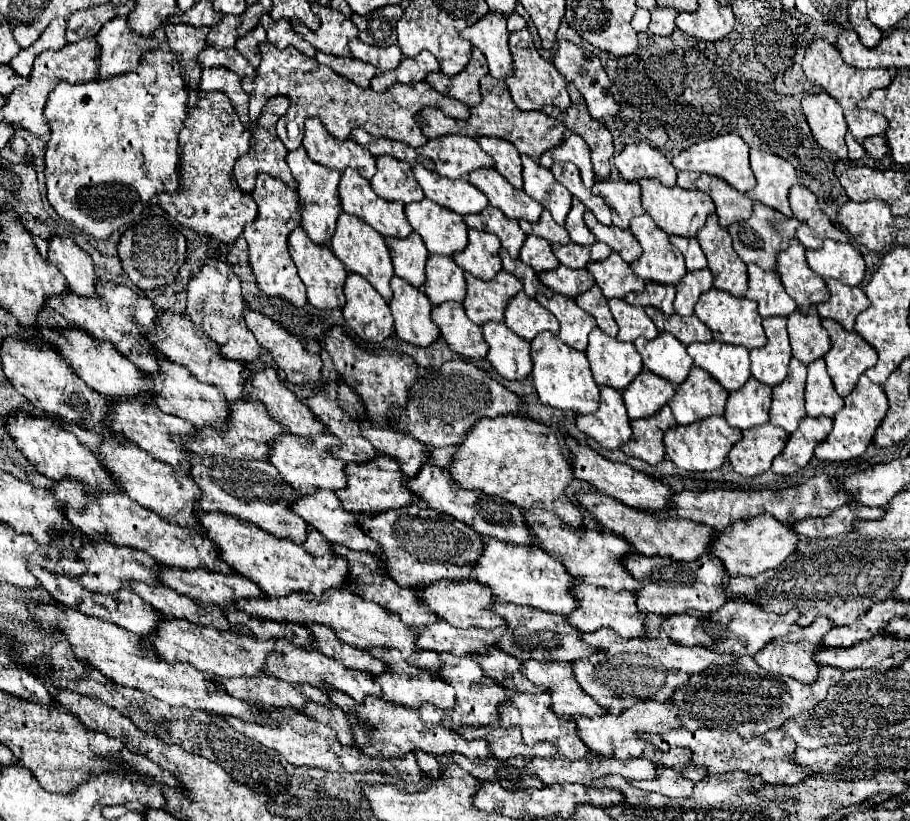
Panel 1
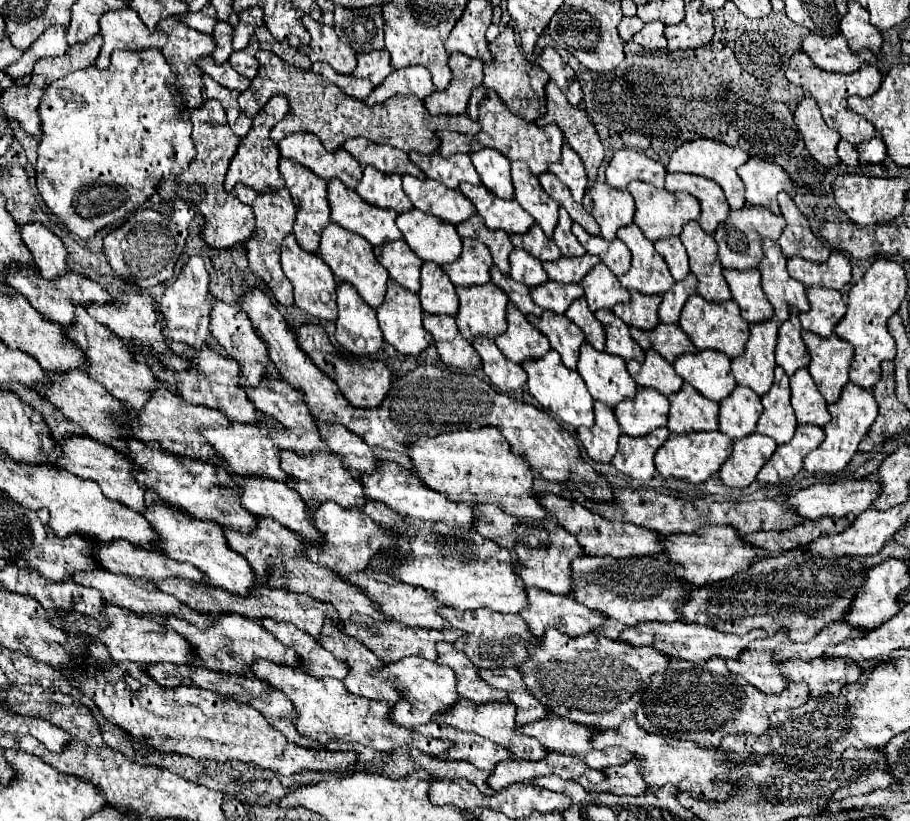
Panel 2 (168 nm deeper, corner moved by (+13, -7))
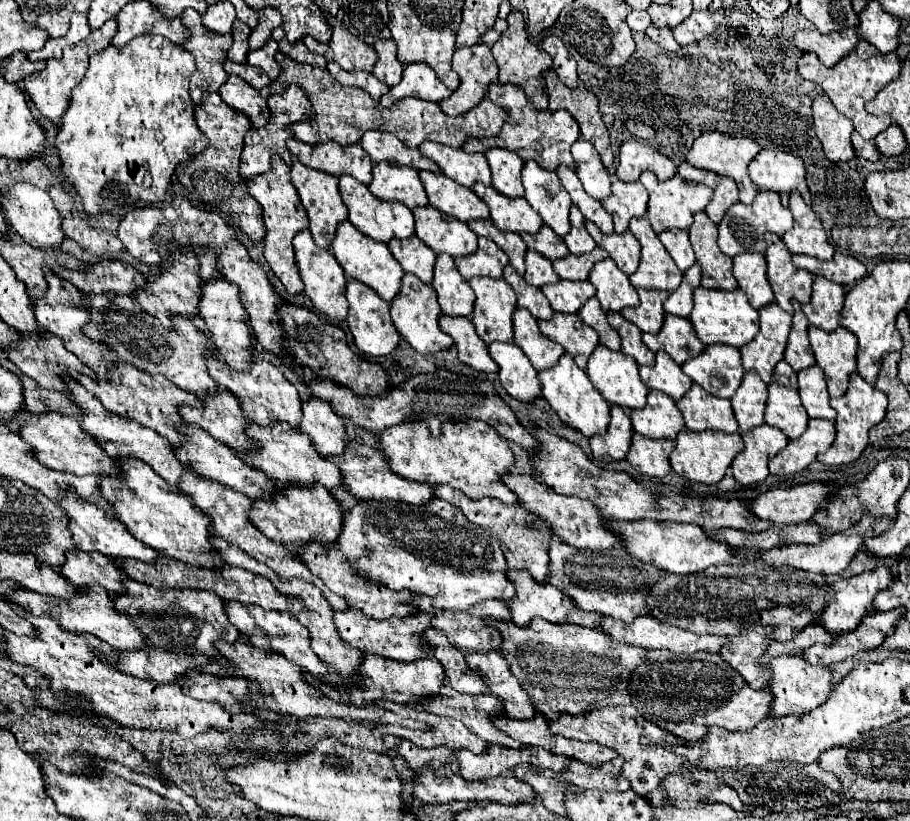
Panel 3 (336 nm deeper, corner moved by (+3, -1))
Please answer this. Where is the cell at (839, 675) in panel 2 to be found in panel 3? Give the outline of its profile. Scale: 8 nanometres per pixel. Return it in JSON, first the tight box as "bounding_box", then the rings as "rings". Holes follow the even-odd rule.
{"bounding_box":[767,655,833,717],"rings":[[[781,655],[773,661],[769,661],[771,667],[771,685],[767,685],[767,689],[773,695],[773,703],[771,703],[771,716],[783,717],[783,715],[803,715],[811,709],[815,709],[817,705],[821,705],[823,701],[827,701],[833,683],[831,683],[831,673],[827,667],[821,665],[809,665],[805,663],[801,657],[789,657],[789,655]]]}

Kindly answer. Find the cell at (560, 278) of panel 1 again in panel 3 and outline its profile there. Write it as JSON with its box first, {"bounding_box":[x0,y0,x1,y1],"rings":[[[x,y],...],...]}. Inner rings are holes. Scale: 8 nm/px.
{"bounding_box":[541,281,595,313],"rings":[[[559,281],[543,285],[541,291],[549,299],[553,311],[577,313],[587,299],[595,295],[595,287],[589,281]]]}

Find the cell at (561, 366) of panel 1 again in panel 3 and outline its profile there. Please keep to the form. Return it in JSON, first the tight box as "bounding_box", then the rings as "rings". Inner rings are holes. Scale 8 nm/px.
{"bounding_box":[539,355,609,439],"rings":[[[563,355],[559,363],[553,369],[547,369],[545,373],[539,373],[541,393],[549,401],[551,409],[559,415],[559,419],[569,425],[571,429],[581,431],[587,439],[593,435],[603,435],[609,425],[609,403],[601,397],[599,391],[593,389],[587,373],[579,369],[571,355]]]}

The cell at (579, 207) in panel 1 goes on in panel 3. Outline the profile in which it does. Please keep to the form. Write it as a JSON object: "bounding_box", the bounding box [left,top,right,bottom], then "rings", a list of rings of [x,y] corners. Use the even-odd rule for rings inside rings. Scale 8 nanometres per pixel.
{"bounding_box":[565,207,597,255],"rings":[[[571,207],[571,231],[565,235],[565,243],[569,247],[569,253],[573,255],[585,255],[591,253],[591,249],[597,247],[597,243],[591,239],[591,235],[585,229],[585,219],[579,213],[579,207]]]}

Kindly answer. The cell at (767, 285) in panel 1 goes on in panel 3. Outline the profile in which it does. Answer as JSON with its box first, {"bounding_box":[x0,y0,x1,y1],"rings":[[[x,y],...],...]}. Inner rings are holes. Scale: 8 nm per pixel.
{"bounding_box":[733,253,773,309],"rings":[[[741,253],[733,257],[733,275],[755,309],[773,303],[773,291],[765,271],[765,257],[761,253]]]}

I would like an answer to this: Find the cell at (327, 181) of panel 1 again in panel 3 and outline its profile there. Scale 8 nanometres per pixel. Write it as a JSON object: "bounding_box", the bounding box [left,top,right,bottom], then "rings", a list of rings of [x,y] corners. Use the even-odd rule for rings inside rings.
{"bounding_box":[291,159,347,247],"rings":[[[293,159],[293,163],[291,163],[291,183],[295,185],[297,195],[299,195],[303,207],[307,211],[309,231],[311,231],[315,243],[319,247],[329,247],[331,241],[333,241],[337,225],[347,219],[347,207],[345,207],[345,203],[341,199],[341,193],[339,193],[339,179],[329,175],[329,173],[311,169],[303,163],[299,163],[297,159]]]}

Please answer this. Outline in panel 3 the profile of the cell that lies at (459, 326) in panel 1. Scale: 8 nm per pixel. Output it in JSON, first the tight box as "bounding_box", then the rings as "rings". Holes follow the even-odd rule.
{"bounding_box":[439,315,497,373],"rings":[[[441,315],[439,325],[447,335],[453,337],[459,351],[459,361],[463,365],[483,373],[497,373],[497,363],[491,359],[487,345],[475,333],[475,325],[471,325],[469,317]]]}

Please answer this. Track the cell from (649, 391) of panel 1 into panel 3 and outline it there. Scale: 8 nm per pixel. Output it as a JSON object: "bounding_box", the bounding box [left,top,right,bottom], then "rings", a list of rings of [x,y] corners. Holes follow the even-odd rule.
{"bounding_box":[631,391,685,439],"rings":[[[651,391],[647,405],[631,413],[633,429],[651,439],[675,439],[685,427],[683,415],[675,401],[663,393]]]}

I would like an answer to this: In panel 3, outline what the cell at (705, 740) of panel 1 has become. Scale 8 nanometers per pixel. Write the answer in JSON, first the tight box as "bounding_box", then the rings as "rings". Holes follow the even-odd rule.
{"bounding_box":[549,706,689,793],"rings":[[[617,706],[617,707],[599,707],[599,709],[589,709],[579,715],[571,713],[559,713],[555,721],[549,719],[549,729],[551,733],[563,735],[567,739],[577,739],[577,741],[595,741],[599,745],[605,745],[613,751],[617,751],[619,757],[623,757],[623,769],[621,777],[625,777],[631,783],[631,789],[637,793],[651,793],[657,789],[659,781],[667,775],[681,773],[689,777],[689,771],[683,767],[683,757],[671,753],[671,745],[683,745],[681,739],[671,737],[665,729],[657,727],[651,721],[645,721],[635,707]]]}

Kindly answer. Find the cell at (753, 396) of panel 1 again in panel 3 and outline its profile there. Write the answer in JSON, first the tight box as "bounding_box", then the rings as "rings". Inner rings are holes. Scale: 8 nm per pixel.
{"bounding_box":[731,371,767,431],"rings":[[[747,371],[741,381],[741,387],[731,397],[731,403],[733,403],[735,417],[739,421],[739,429],[741,431],[755,429],[755,427],[763,425],[763,411],[765,411],[765,403],[767,403],[767,385],[761,381],[761,377],[757,373]]]}

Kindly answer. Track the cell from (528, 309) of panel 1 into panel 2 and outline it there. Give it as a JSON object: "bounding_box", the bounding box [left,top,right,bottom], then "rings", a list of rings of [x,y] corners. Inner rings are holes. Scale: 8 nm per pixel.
{"bounding_box":[495,303,551,363],"rings":[[[513,303],[507,307],[507,331],[501,333],[495,343],[513,363],[537,359],[551,349],[545,335],[541,335],[541,331],[537,331],[537,327],[533,327]]]}

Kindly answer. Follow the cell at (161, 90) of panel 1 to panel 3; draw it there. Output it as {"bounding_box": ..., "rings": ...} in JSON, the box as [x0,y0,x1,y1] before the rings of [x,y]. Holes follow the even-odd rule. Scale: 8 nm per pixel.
{"bounding_box":[55,35,207,215],"rings":[[[139,35],[139,37],[131,39],[125,47],[109,45],[101,53],[95,53],[95,55],[89,57],[87,73],[85,73],[83,81],[73,89],[69,109],[63,115],[63,121],[61,121],[57,139],[55,139],[59,157],[61,157],[61,163],[63,163],[63,167],[61,167],[63,175],[79,191],[81,201],[83,201],[83,209],[89,215],[109,211],[111,207],[121,207],[125,201],[159,201],[159,193],[167,193],[167,187],[169,187],[169,181],[171,181],[171,175],[175,173],[175,169],[181,163],[187,163],[189,159],[193,159],[197,153],[201,153],[207,147],[207,137],[203,135],[203,131],[195,123],[195,117],[193,117],[195,105],[191,103],[191,97],[189,97],[189,79],[191,79],[193,73],[195,73],[195,59],[191,57],[191,53],[187,53],[181,45],[175,45],[161,35]]]}

